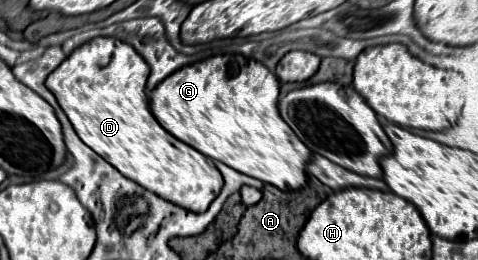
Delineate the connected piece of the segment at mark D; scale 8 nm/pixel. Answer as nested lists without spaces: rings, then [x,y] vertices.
[[[97,37],[75,49],[63,61],[47,77],[47,87],[55,93],[85,145],[141,187],[187,211],[201,213],[213,203],[217,193],[221,193],[223,177],[219,169],[207,161],[209,157],[159,125],[145,93],[147,77],[147,61],[129,43],[113,37]]]

